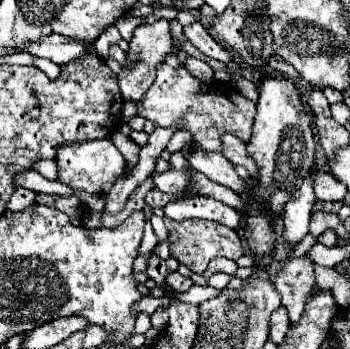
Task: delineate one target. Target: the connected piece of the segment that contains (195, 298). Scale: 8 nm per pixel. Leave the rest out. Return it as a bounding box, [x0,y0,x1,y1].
[176,286,220,304]

